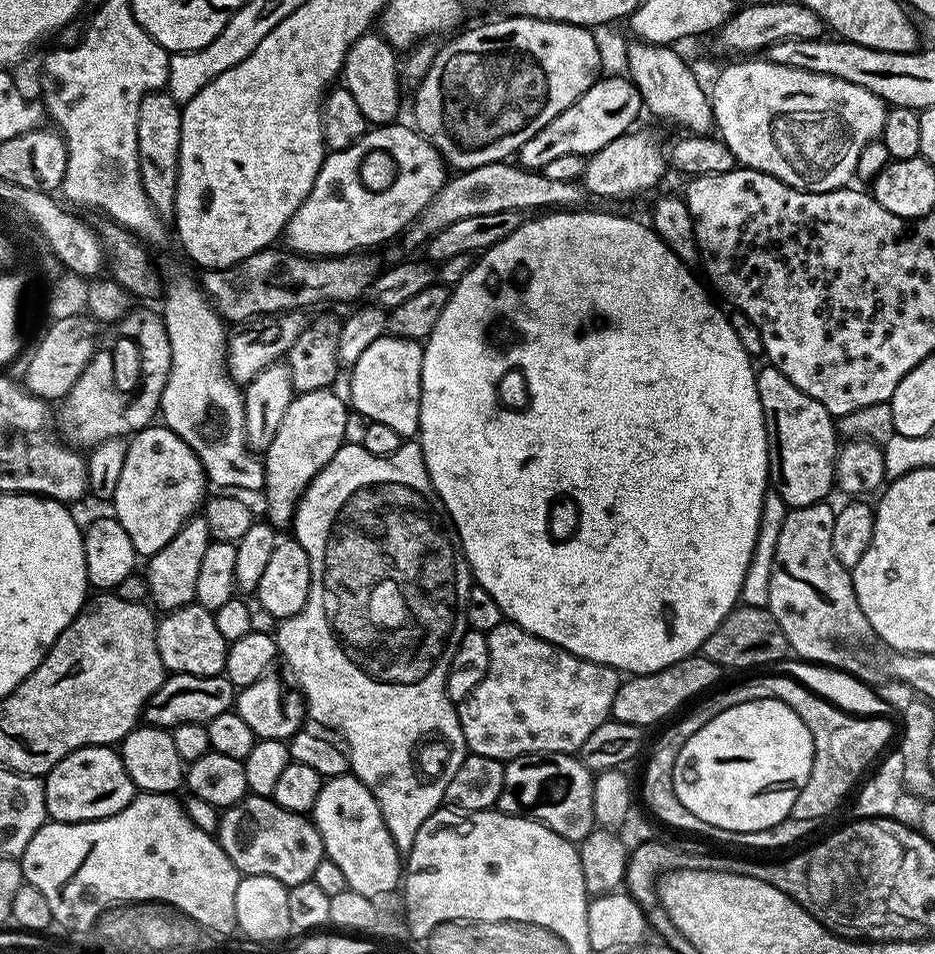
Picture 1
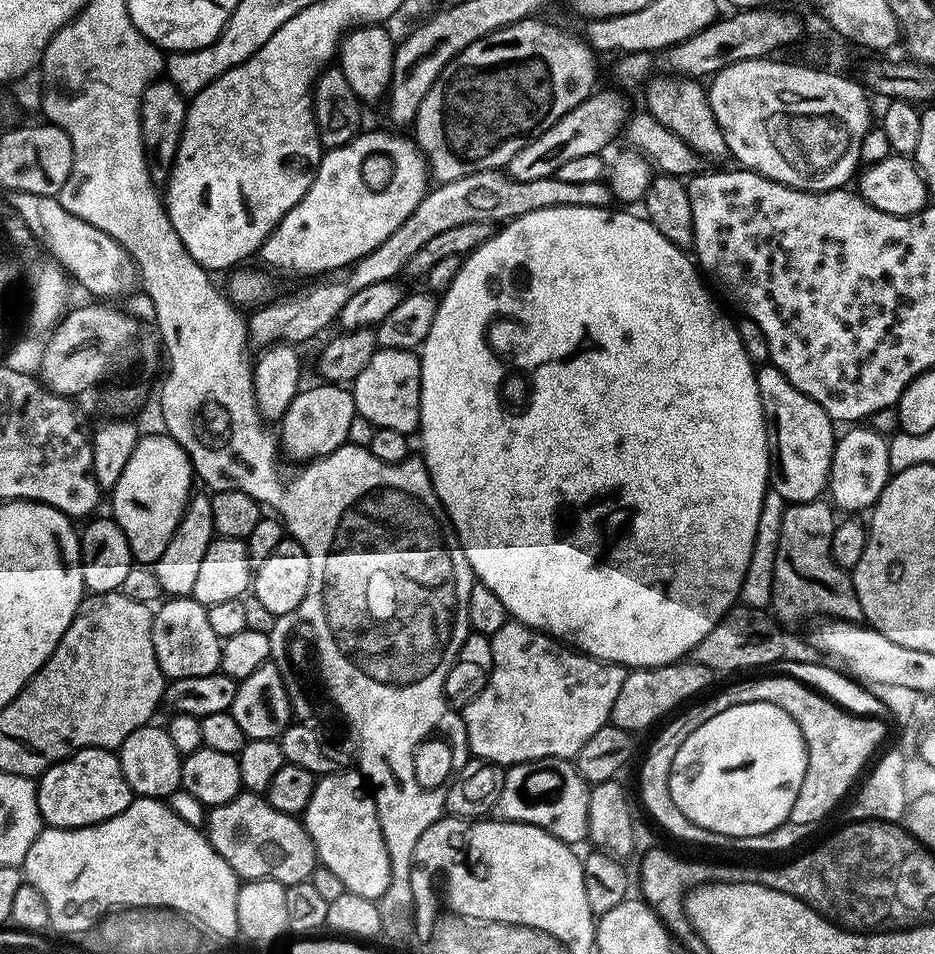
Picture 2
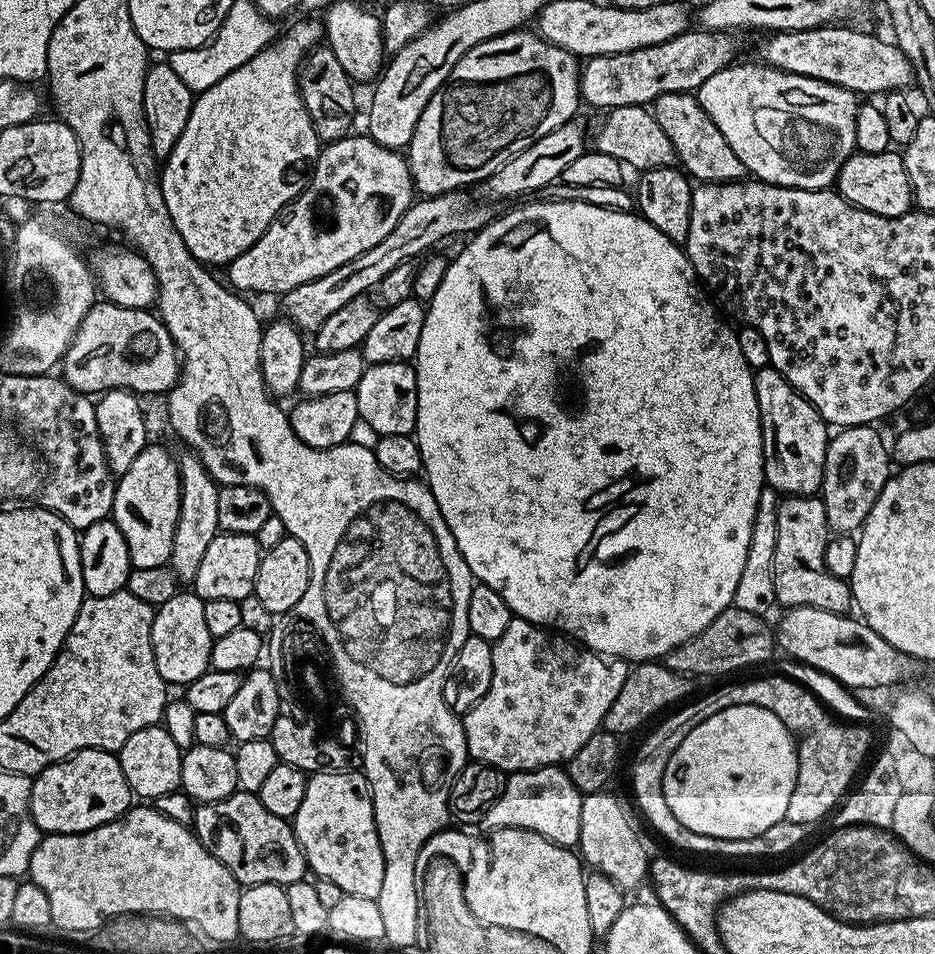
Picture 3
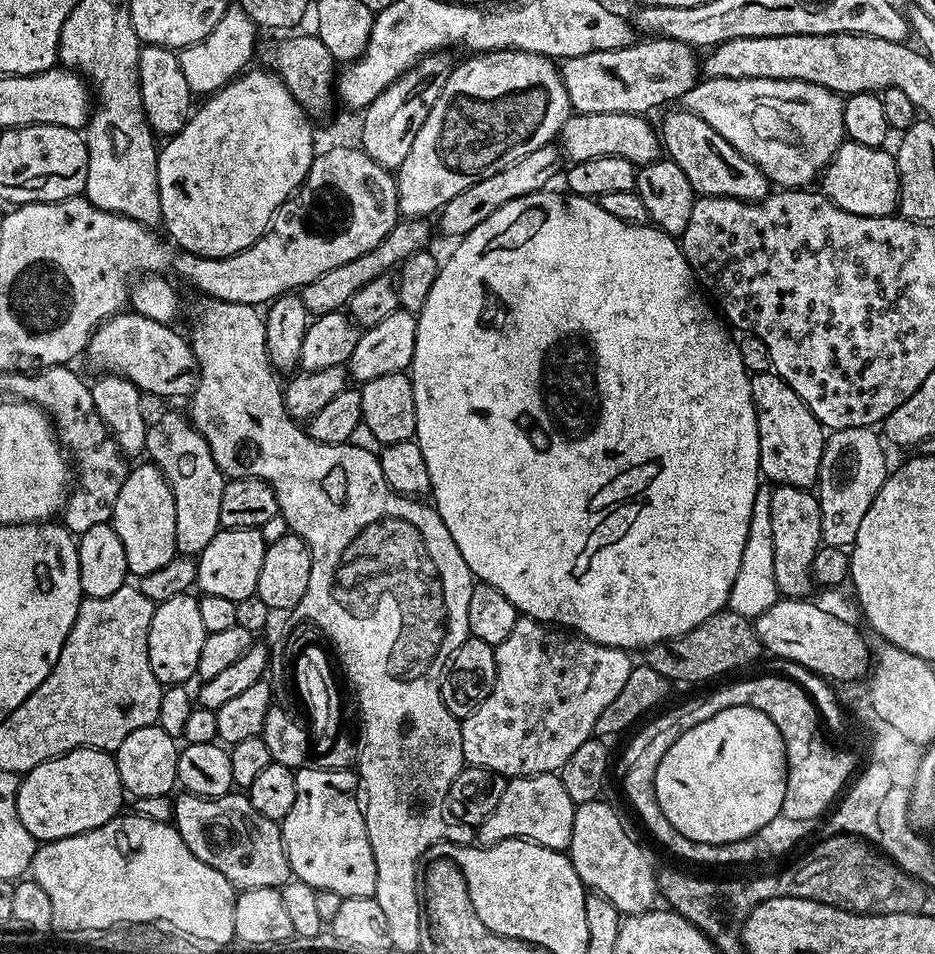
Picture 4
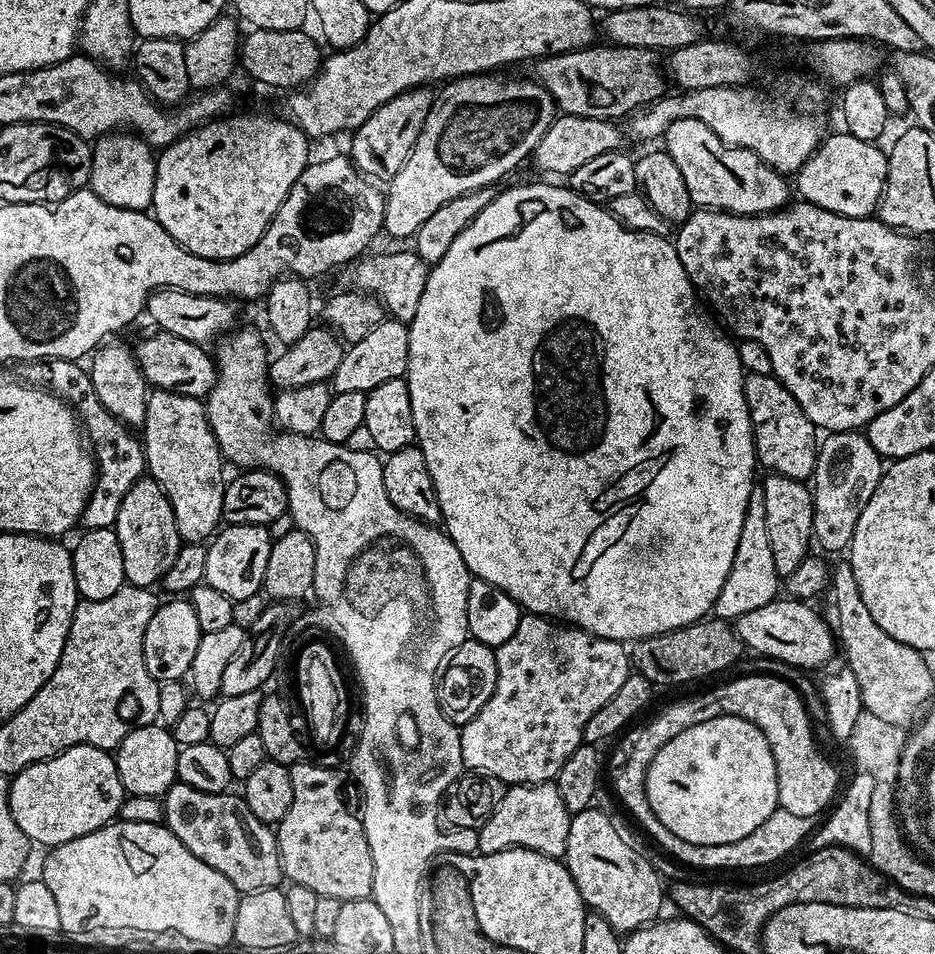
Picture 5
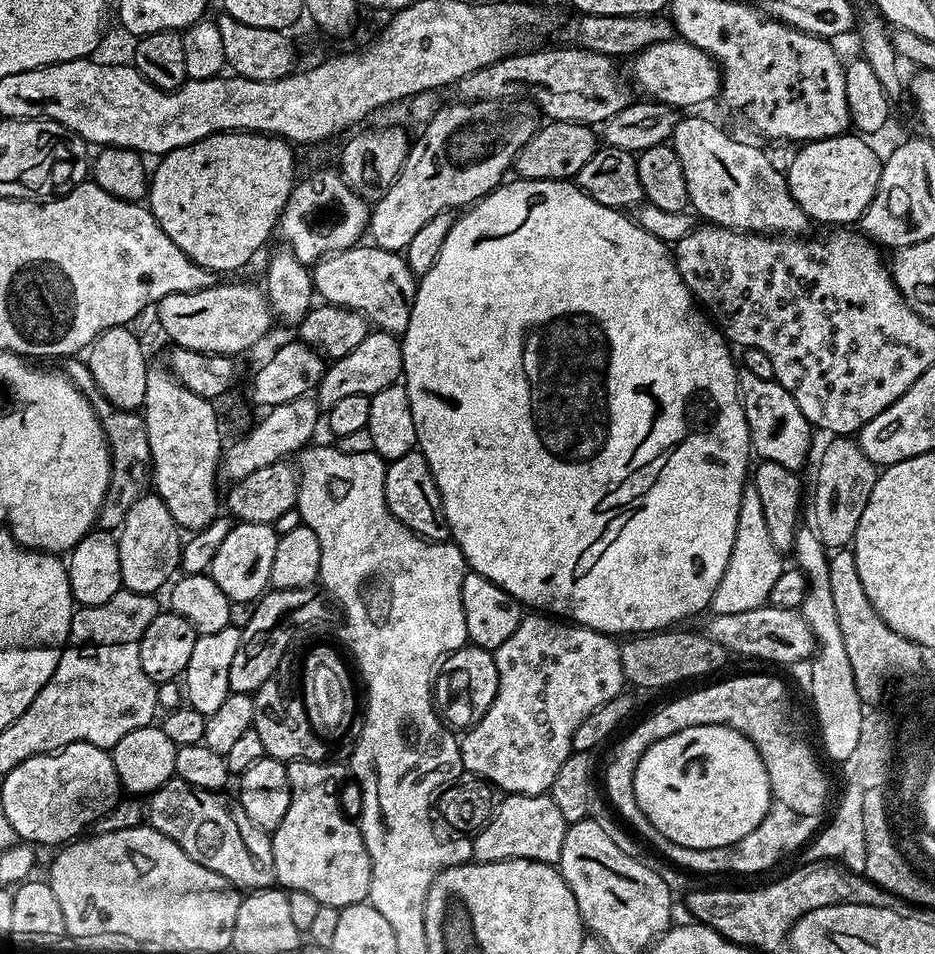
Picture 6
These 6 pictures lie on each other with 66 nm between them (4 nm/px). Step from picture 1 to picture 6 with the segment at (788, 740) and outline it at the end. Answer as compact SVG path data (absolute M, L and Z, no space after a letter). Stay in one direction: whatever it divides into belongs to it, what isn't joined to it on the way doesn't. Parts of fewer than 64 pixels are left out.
M703 724L702 726L690 726L686 730L678 730L678 734L670 734L670 738L662 738L654 742L646 754L638 762L634 770L634 798L638 798L638 806L642 806L642 814L650 818L650 826L659 835L665 836L672 843L677 843L682 847L693 847L694 850L706 850L707 847L730 846L731 843L738 842L740 838L745 838L755 827L759 826L763 818L774 802L770 778L766 774L766 766L758 754L758 750L748 739L738 730L728 728L725 724Z

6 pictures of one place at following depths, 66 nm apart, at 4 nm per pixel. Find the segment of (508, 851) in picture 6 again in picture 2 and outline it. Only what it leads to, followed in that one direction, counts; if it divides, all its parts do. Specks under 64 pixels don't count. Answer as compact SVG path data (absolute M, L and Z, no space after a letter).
M531 760L511 765L505 771L502 794L498 794L495 815L501 820L533 824L558 838L563 844L579 846L588 840L588 793L589 784L584 781L572 760Z

